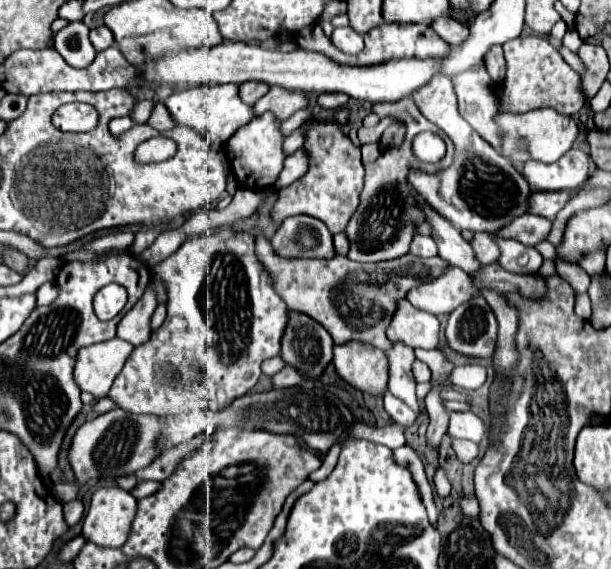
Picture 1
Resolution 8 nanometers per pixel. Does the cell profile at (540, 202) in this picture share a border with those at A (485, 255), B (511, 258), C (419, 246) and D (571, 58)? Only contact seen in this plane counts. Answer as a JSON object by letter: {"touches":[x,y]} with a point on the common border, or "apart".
{"A":"apart","B":"apart","C":"apart","D":"apart"}

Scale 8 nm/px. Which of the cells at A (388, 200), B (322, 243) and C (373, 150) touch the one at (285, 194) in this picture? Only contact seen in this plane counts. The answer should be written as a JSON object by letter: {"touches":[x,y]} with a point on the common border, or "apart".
{"A":{"touches":[358,197]},"B":{"touches":[313,217]},"C":{"touches":[360,156]}}

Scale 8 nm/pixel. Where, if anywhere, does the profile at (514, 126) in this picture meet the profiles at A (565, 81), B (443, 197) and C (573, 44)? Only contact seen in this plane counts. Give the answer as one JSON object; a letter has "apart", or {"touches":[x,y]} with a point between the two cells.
{"A":{"touches":[537,108]},"B":{"touches":[509,159]},"C":"apart"}

